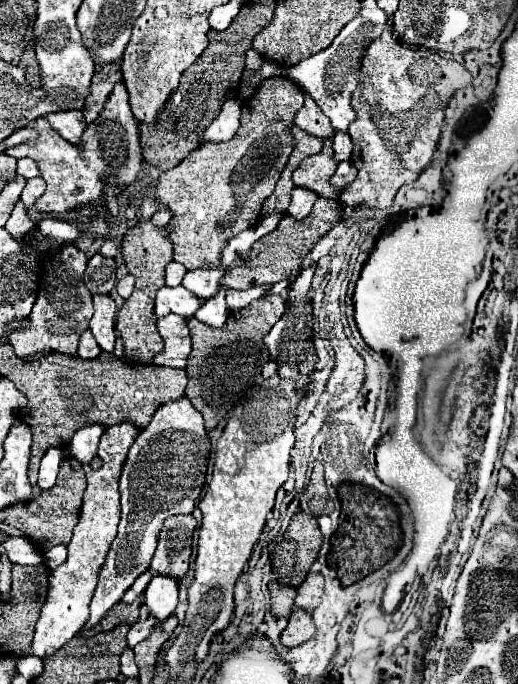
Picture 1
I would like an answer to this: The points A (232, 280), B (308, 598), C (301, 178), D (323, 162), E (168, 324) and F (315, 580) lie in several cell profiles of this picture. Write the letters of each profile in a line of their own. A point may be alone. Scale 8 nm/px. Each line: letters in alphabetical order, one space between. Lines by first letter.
A
B F
C D
E

